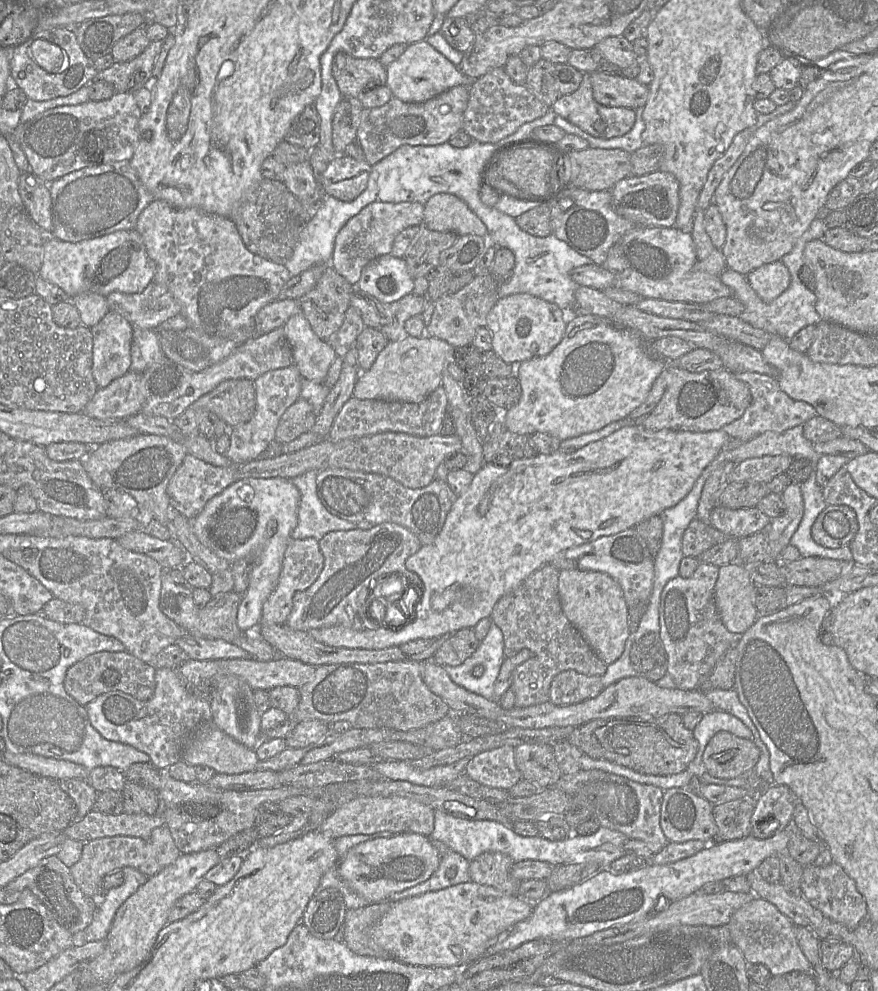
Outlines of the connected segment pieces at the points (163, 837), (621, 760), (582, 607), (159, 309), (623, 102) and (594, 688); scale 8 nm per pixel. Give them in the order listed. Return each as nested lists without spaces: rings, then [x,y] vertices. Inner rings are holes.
[[[166,825],[155,828],[148,839],[130,836],[103,837],[84,843],[80,860],[71,868],[73,879],[82,893],[93,899],[102,895],[103,878],[117,870],[131,867],[151,878],[172,864],[182,853]]]
[[[682,715],[641,716],[596,719],[574,727],[566,740],[583,754],[594,759],[605,759],[634,771],[651,775],[672,775],[687,770],[694,760],[698,742],[687,729]]]
[[[561,570],[558,594],[562,610],[571,624],[580,632],[597,657],[610,665],[623,653],[630,635],[628,608],[618,582],[602,572]]]
[[[154,281],[140,293],[112,292],[106,300],[109,311],[119,313],[132,326],[148,330],[181,313],[172,293]]]
[[[595,71],[590,74],[594,99],[607,107],[638,109],[648,98],[648,86],[636,79]]]
[[[567,670],[553,678],[549,702],[554,705],[577,704],[596,697],[603,689],[600,676],[587,676]]]

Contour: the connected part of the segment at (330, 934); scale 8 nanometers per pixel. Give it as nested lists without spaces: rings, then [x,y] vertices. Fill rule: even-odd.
[[[326,888],[310,899],[301,922],[316,938],[344,940],[346,906],[336,888]]]

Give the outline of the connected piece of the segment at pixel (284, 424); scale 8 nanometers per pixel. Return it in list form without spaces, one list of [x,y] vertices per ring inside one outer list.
[[[299,399],[281,416],[275,431],[274,442],[288,443],[312,430],[317,419],[310,403]]]

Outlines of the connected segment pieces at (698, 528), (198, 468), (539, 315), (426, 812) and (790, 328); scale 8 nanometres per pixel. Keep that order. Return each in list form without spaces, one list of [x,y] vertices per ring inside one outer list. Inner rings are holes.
[[[695,518],[682,536],[682,553],[685,557],[698,558],[706,550],[730,538],[732,537],[717,530],[711,524]]]
[[[187,454],[167,487],[171,507],[186,518],[194,519],[211,498],[238,480],[239,466],[241,465],[232,464],[228,467],[217,467]]]
[[[527,293],[500,298],[487,315],[486,327],[492,335],[492,350],[513,367],[534,357],[545,356],[561,342],[567,323],[577,315],[573,310],[562,310]]]
[[[360,796],[339,804],[337,809],[328,815],[319,830],[331,838],[350,835],[370,835],[377,832],[416,833],[429,837],[434,829],[434,810],[415,800],[399,797],[366,797]]]
[[[814,219],[808,229],[796,241],[792,250],[781,258],[780,261],[789,271],[790,284],[780,296],[771,302],[765,302],[757,295],[748,283],[745,275],[728,268],[721,273],[719,276],[720,280],[732,290],[732,296],[744,305],[743,312],[738,316],[742,321],[772,335],[779,335],[787,341],[802,328],[809,325],[816,325],[821,321],[820,315],[815,310],[815,292],[804,285],[799,278],[799,271],[805,264],[803,252],[806,243],[814,239],[822,239],[826,230],[823,220]]]

